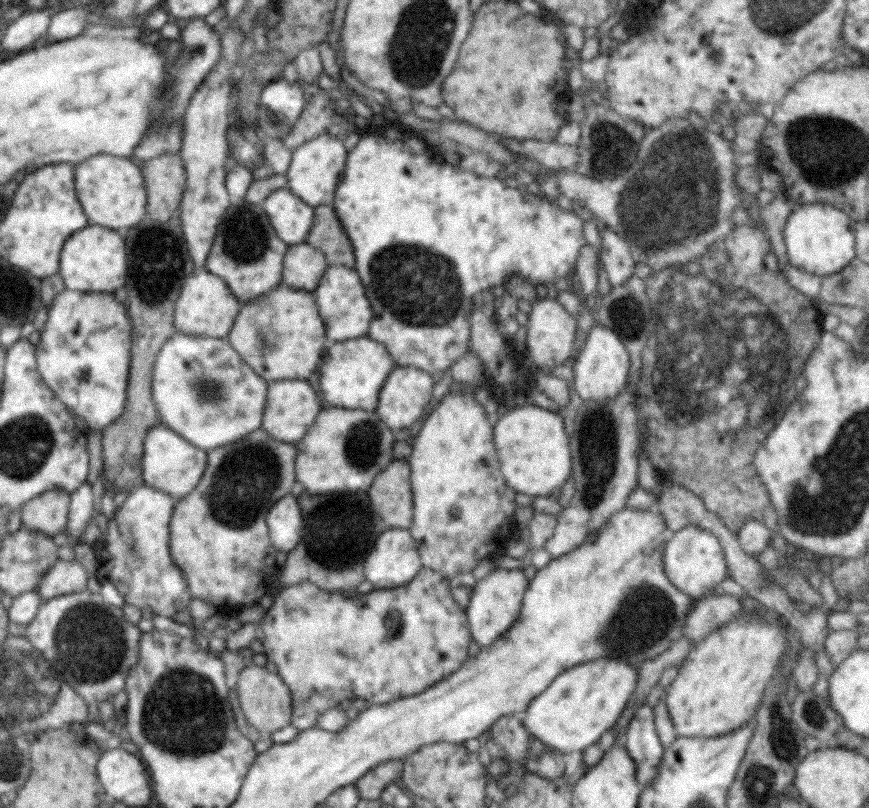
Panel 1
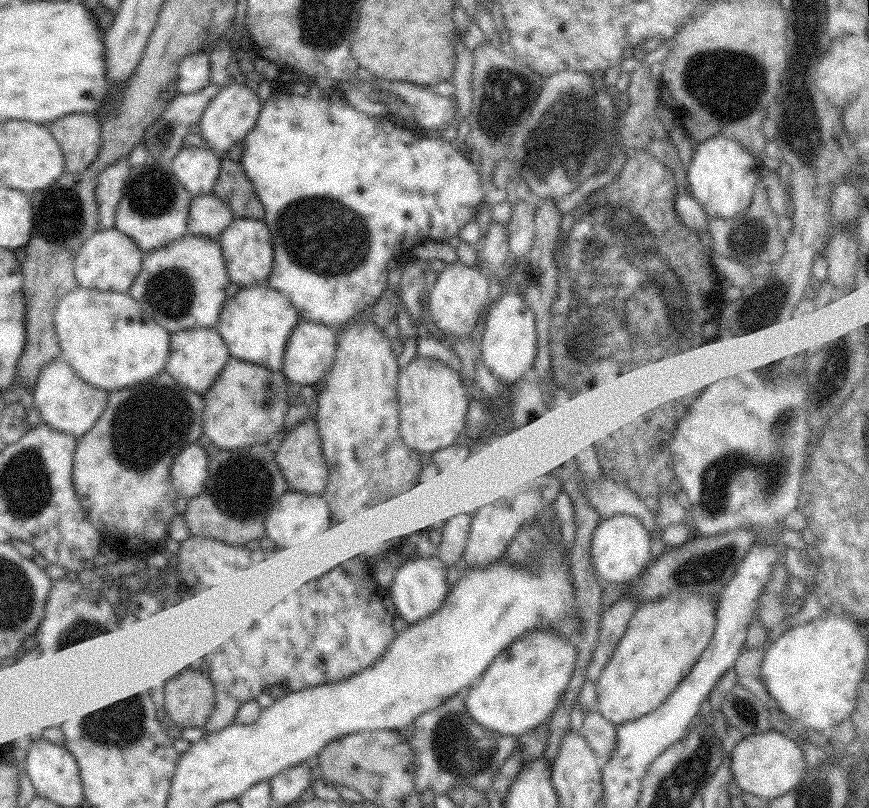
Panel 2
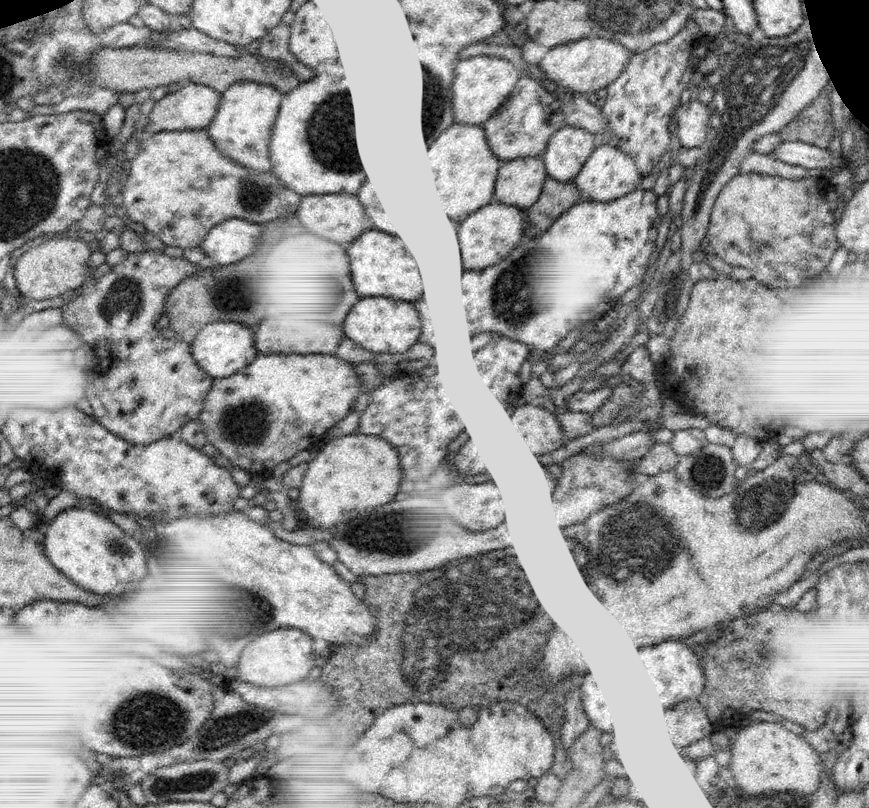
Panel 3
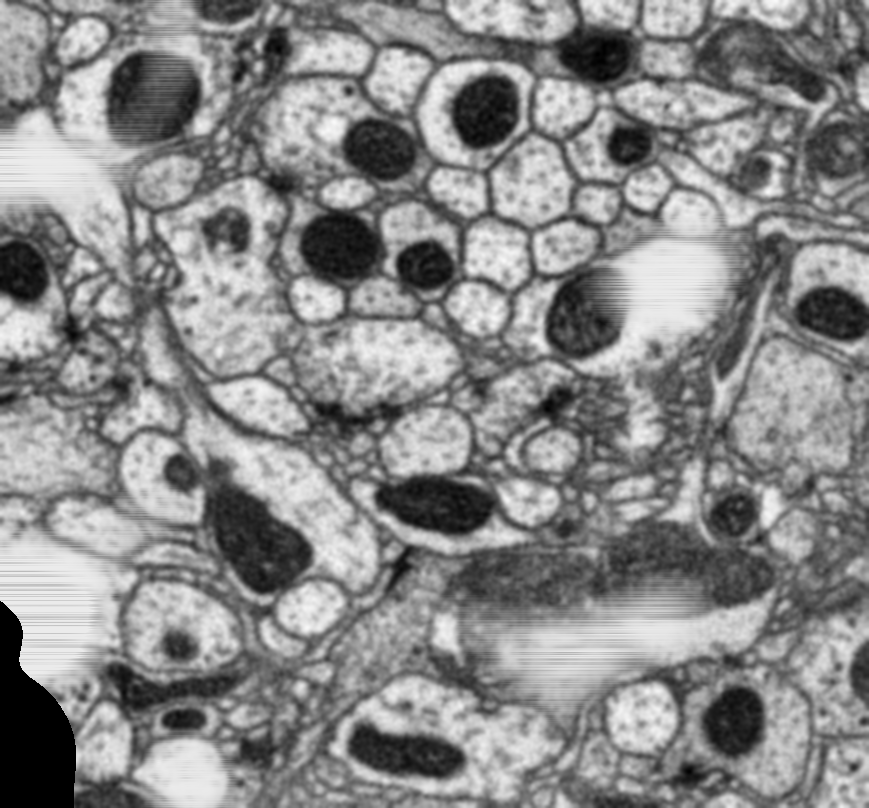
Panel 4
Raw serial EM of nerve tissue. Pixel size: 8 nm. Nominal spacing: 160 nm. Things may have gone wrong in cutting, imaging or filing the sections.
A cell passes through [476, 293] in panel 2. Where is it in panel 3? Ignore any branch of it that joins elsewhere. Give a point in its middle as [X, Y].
[533, 431]

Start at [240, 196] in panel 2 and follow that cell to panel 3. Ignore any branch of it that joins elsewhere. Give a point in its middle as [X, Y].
[554, 199]

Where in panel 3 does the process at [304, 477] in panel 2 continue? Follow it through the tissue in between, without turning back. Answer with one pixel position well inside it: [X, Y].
[286, 334]

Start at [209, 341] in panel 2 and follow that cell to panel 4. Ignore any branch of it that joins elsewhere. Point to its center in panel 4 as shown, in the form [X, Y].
[463, 193]

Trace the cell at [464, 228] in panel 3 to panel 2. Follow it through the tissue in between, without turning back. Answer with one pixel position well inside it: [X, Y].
[248, 247]

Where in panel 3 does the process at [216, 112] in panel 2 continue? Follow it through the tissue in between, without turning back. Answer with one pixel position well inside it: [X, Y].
[606, 175]

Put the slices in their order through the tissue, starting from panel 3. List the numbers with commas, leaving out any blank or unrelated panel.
3, 4, 1, 2

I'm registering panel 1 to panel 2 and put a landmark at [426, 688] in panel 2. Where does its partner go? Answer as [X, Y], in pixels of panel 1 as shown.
[506, 696]

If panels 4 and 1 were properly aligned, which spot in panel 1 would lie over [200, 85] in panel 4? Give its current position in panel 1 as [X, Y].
[170, 667]

